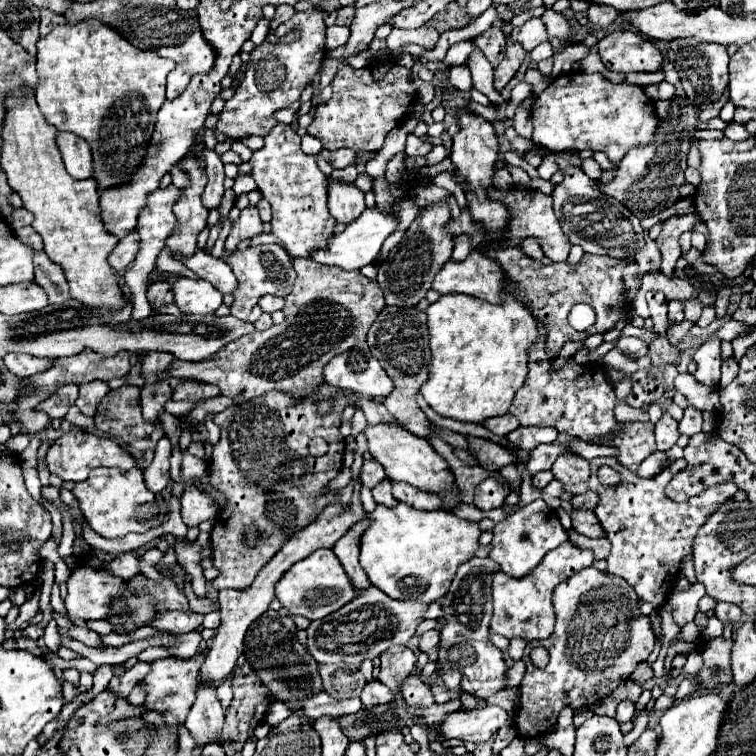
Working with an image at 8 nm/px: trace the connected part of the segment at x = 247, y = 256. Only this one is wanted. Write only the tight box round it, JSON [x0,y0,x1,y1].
[229,244,295,320]

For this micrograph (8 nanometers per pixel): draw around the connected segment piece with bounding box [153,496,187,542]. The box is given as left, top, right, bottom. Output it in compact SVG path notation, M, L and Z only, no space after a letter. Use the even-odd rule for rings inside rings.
M171 496L171 506L169 506L169 520L161 526L157 526L153 530L153 534L163 536L163 534L173 534L175 538L179 538L181 542L187 542L187 526L183 524L181 520L181 514L179 514L179 508L181 508L181 502L177 496Z

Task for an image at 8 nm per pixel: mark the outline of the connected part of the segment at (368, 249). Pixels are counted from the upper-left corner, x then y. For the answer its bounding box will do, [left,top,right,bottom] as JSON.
[313,208,397,270]

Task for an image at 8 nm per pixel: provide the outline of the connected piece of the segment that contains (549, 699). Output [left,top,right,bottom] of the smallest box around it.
[517,568,655,738]

